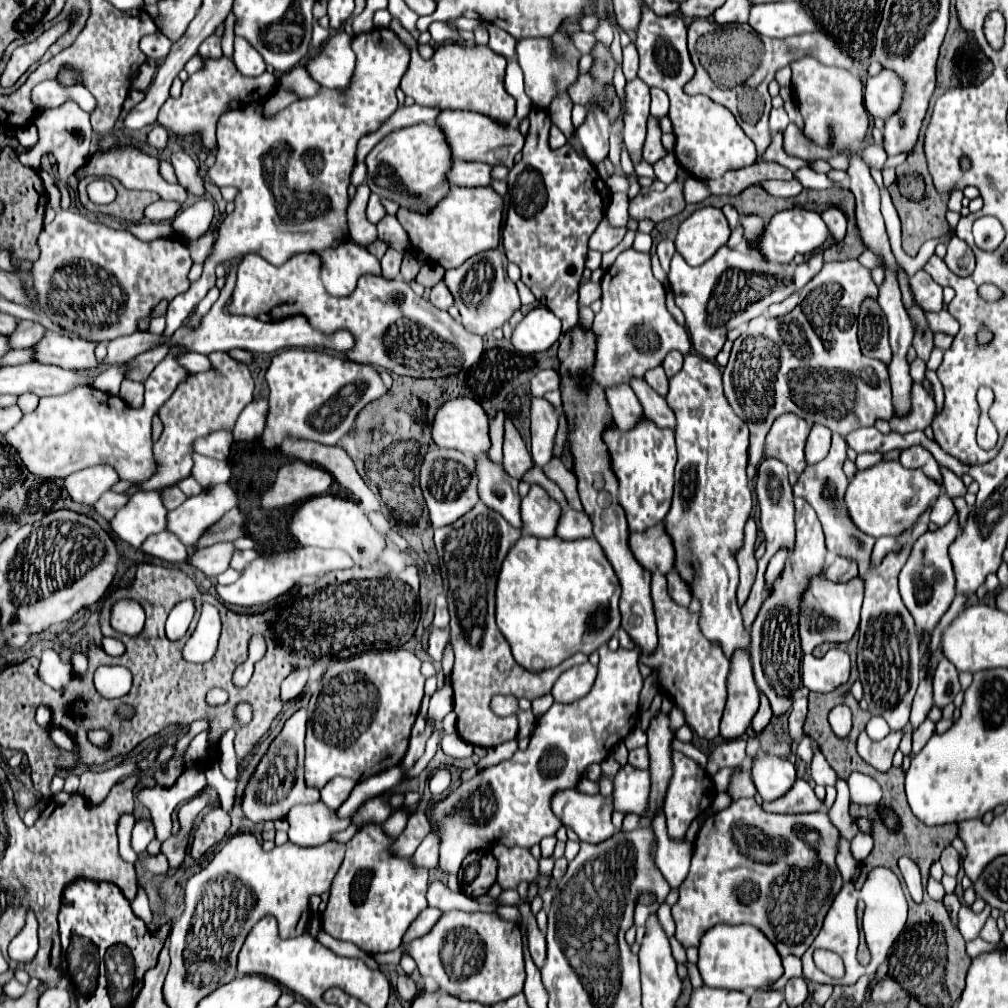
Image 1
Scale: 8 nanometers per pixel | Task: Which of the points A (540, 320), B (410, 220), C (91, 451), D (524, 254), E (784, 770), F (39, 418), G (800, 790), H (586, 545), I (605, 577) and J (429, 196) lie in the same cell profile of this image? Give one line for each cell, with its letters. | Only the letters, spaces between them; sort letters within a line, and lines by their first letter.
A
B
C F
D
E
G
H I
J

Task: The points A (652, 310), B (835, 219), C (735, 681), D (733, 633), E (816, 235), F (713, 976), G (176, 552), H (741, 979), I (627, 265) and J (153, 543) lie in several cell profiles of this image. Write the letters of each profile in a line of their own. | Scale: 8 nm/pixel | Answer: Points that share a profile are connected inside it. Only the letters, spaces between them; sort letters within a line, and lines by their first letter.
A I
B
C
D
E
F H
G J

